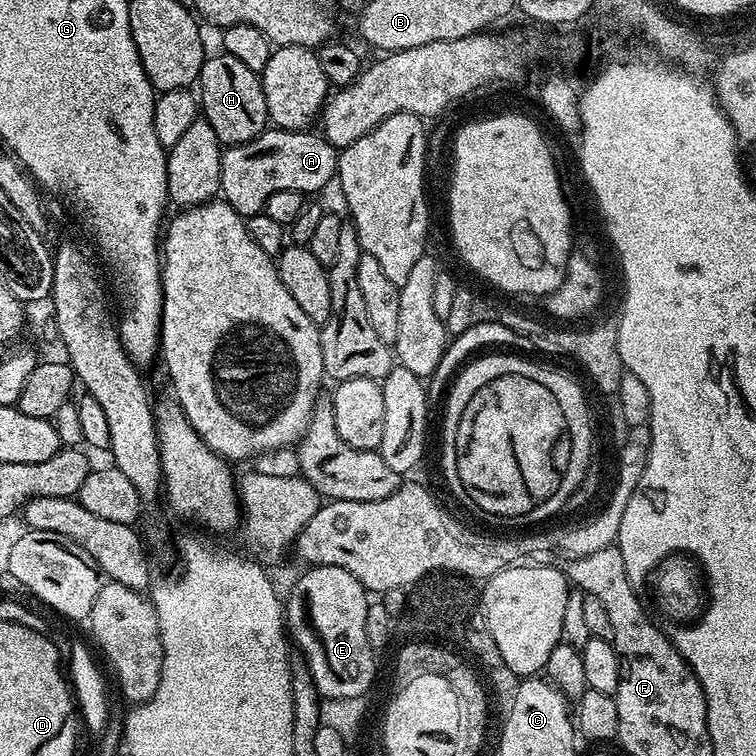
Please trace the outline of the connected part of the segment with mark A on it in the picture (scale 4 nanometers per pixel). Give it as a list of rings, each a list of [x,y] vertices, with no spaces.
[[[269,126],[245,144],[233,144],[220,153],[222,174],[220,196],[242,217],[256,216],[264,211],[270,194],[278,190],[294,190],[301,194],[320,192],[336,180],[338,149],[319,131],[286,130]]]

